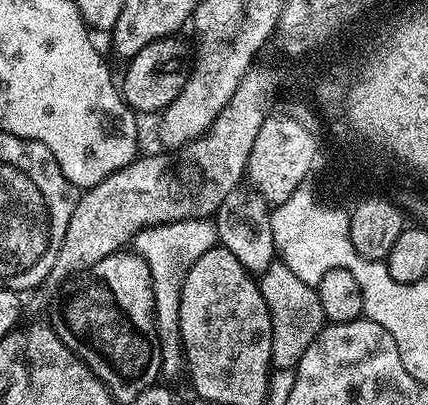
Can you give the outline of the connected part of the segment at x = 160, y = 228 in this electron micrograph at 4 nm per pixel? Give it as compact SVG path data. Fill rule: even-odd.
M211 219L173 220L172 223L156 224L152 228L144 228L134 237L135 251L143 257L152 271L152 292L156 295L156 329L160 331L160 349L162 362L160 375L165 381L172 379L185 369L186 355L180 340L180 318L174 310L180 307L180 289L178 280L172 277L172 268L186 270L206 250L217 247L216 228ZM136 244L136 245L135 245Z

